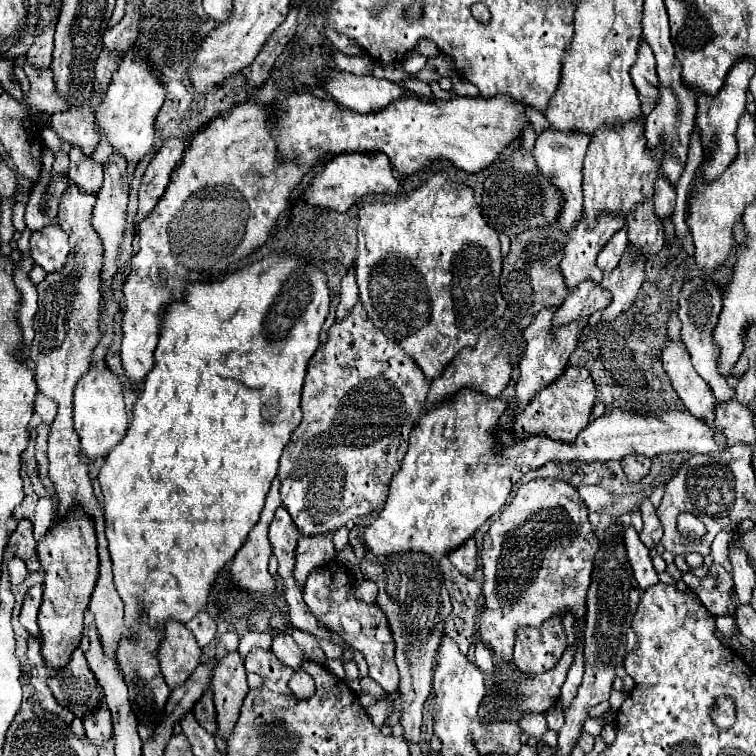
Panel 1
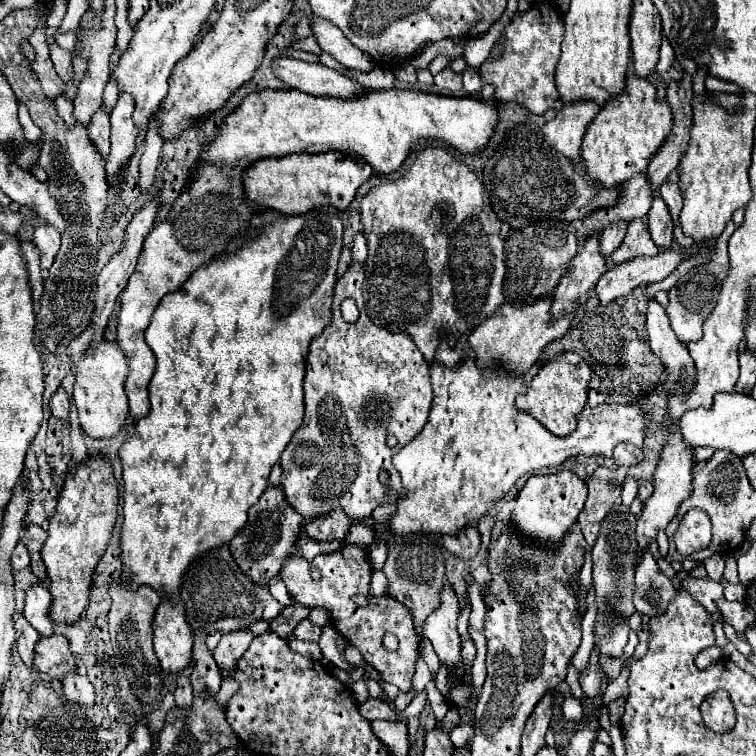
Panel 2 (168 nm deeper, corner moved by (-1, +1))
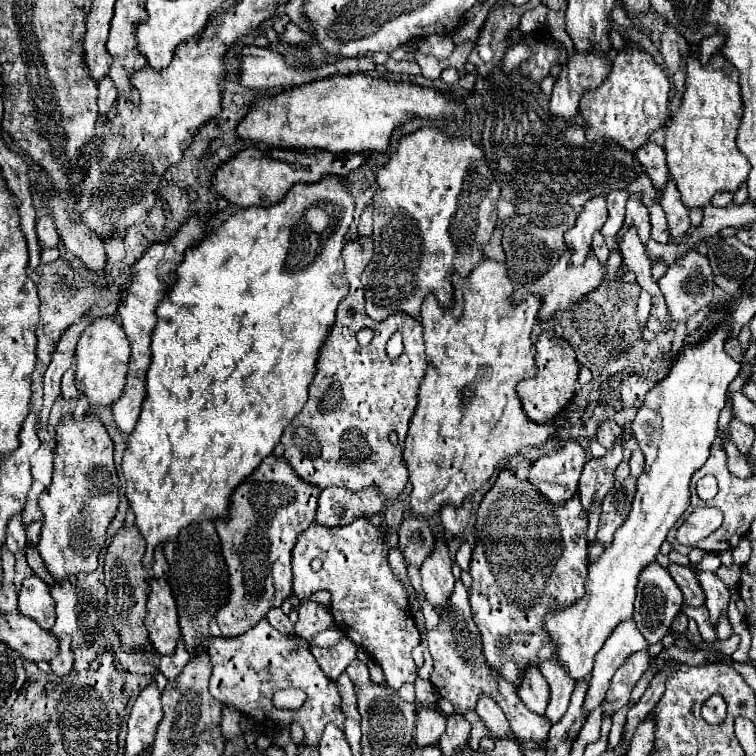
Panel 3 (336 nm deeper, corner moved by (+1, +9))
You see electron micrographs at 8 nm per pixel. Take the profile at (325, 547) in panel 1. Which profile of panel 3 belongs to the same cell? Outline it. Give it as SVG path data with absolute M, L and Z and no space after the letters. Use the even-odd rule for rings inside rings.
M327 487L319 495L315 523L325 527L343 527L359 517L377 515L385 505L379 489L365 489L353 493L343 487Z

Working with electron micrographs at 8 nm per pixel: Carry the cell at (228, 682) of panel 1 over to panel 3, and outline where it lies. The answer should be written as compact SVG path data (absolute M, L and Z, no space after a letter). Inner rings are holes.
M273 455L265 457L263 463L259 465L259 469L253 471L253 475L249 475L243 481L243 485L239 485L233 491L233 495L231 495L233 509L231 509L229 517L215 521L219 539L221 539L223 557L225 557L225 563L229 567L229 575L231 575L231 579L229 579L231 595L229 595L225 607L221 607L219 615L217 615L217 623L221 627L221 637L229 639L229 637L243 635L253 625L257 625L271 607L279 607L283 603L283 599L289 597L291 579L293 579L293 575L291 575L291 549L295 547L299 533L303 533L313 523L319 493L321 491L317 487L301 481L283 457L273 457Z

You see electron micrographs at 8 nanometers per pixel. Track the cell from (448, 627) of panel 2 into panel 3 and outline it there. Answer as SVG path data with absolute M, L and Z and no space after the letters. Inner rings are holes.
M441 539L437 541L431 557L427 557L427 561L421 565L421 579L427 601L433 605L435 613L443 613L443 609L447 609L447 601L451 599L455 579L451 575L447 545Z

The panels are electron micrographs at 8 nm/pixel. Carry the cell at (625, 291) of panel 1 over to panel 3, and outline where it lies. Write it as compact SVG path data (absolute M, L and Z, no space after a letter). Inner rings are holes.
M631 195L627 199L627 215L625 215L625 223L619 231L619 235L615 237L615 241L619 241L619 237L623 237L623 233L627 229L635 227L639 233L639 239L643 241L643 245L647 245L647 241L651 239L651 225L649 225L649 211L647 207L639 201L637 195Z

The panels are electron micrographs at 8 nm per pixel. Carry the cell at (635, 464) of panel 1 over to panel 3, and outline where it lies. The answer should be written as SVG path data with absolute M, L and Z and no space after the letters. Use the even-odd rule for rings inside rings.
M605 419L601 421L599 429L597 429L597 441L605 447L605 449L613 449L615 447L615 439L623 435L623 429L611 421L611 419Z

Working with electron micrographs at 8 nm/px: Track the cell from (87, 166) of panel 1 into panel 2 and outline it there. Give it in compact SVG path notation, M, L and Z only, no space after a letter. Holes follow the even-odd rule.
M101 107L93 119L91 119L91 125L87 127L89 129L89 137L93 139L93 143L97 145L99 153L107 155L109 153L109 129L111 129L111 123L109 123L109 113L105 107Z

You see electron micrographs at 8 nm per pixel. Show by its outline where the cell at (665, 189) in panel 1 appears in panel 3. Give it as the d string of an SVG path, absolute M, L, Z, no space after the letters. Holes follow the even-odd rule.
M659 201L651 203L649 213L651 213L651 239L655 239L659 243L669 243L667 219L665 219L665 213L663 213L663 207L659 205Z

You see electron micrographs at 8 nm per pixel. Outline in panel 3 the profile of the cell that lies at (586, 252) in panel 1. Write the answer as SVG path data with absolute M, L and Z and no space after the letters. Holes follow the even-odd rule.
M645 143L643 147L637 149L635 157L643 165L645 173L651 177L651 183L655 185L655 189L661 193L663 187L665 187L665 183L667 183L667 179L669 179L663 147L659 147L655 143Z

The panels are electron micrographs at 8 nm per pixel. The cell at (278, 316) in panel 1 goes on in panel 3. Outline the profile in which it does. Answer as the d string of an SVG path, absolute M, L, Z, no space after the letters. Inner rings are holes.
M323 177L323 181L315 185L295 185L287 197L269 207L247 207L237 211L237 215L229 217L221 223L213 235L205 235L205 239L185 251L185 259L175 273L175 285L165 293L157 307L157 325L151 337L151 365L147 371L147 397L143 401L143 411L139 415L137 427L127 439L127 449L123 453L123 475L127 479L125 495L129 499L129 507L135 513L135 527L147 541L143 565L153 565L153 551L157 545L165 541L175 541L181 529L193 525L203 519L219 519L227 517L227 509L231 509L231 493L251 475L259 463L273 453L275 445L281 439L285 427L293 421L295 415L301 413L307 403L307 387L315 375L315 363L319 349L327 337L329 327L335 321L335 309L339 301L347 295L349 283L343 275L343 259L341 249L345 245L345 233L353 223L353 195L343 185L341 177Z

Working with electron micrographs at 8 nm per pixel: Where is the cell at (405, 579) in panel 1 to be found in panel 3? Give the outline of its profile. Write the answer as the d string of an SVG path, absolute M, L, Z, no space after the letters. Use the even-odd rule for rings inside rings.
M405 515L397 533L399 533L397 547L403 553L407 565L419 569L419 565L431 555L431 549L435 549L435 537L429 529L427 519Z

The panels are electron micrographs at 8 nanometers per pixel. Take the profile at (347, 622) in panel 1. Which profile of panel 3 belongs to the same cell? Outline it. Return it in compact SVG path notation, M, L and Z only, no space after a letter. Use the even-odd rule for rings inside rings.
M365 517L353 521L347 527L323 527L323 525L311 525L305 529L295 547L293 547L293 593L303 599L309 597L311 591L329 591L331 593L331 615L335 621L335 627L345 633L357 647L367 651L373 661L377 661L385 673L387 685L391 689L399 689L407 681L417 679L417 665L411 657L411 651L419 645L419 631L409 611L407 591L403 585L393 577L391 567L387 563L387 547L381 541L385 533L385 527L373 527ZM319 557L323 561L323 567L319 573L311 571L311 561Z

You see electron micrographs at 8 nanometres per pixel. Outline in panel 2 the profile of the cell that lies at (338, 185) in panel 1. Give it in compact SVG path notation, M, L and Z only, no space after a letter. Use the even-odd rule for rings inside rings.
M327 151L319 155L287 155L287 157L267 157L259 159L243 173L245 197L251 203L275 209L285 215L299 215L317 205L333 205L337 209L347 209L353 201L359 185L371 177L373 169L365 161L357 161L349 155Z

